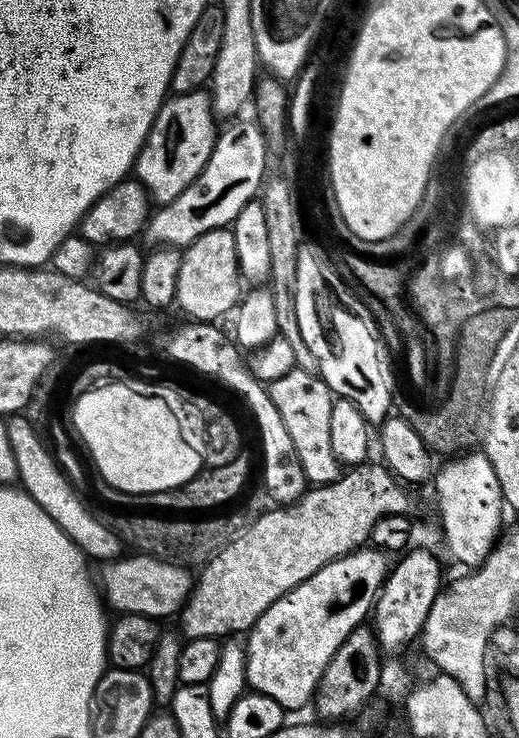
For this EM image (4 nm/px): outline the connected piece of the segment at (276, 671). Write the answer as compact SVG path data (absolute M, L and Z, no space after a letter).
M361 547L355 554L330 562L272 603L246 634L246 682L251 691L274 698L274 702L278 702L286 710L308 706L313 701L326 666L344 639L352 630L365 623L364 615L367 612L369 615L373 611L377 595L390 571L390 560L388 564L387 558L389 559L383 551L375 547Z

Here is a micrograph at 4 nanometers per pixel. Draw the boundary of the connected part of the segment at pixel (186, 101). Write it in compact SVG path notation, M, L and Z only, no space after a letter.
M207 91L172 94L165 99L134 165L135 179L147 188L149 197L157 196L160 202L174 200L198 178L215 148L216 123L218 117L212 111L212 97Z

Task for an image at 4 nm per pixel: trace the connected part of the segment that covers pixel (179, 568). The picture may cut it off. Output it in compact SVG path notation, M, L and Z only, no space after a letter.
M151 554L121 555L115 560L101 563L98 584L102 596L109 605L117 608L117 613L144 615L153 618L175 617L184 607L193 587L193 573L187 572L184 564L173 564L171 560L161 560Z

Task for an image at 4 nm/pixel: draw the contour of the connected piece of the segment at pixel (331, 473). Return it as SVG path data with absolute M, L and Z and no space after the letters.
M295 367L290 374L271 381L270 395L274 406L278 406L278 414L282 414L282 422L286 422L286 430L290 430L290 438L294 438L294 450L298 450L300 465L309 485L319 486L337 480L342 475L342 464L336 459L334 450L331 449L330 418L334 393L328 387L328 383L320 379L316 372L307 372Z

